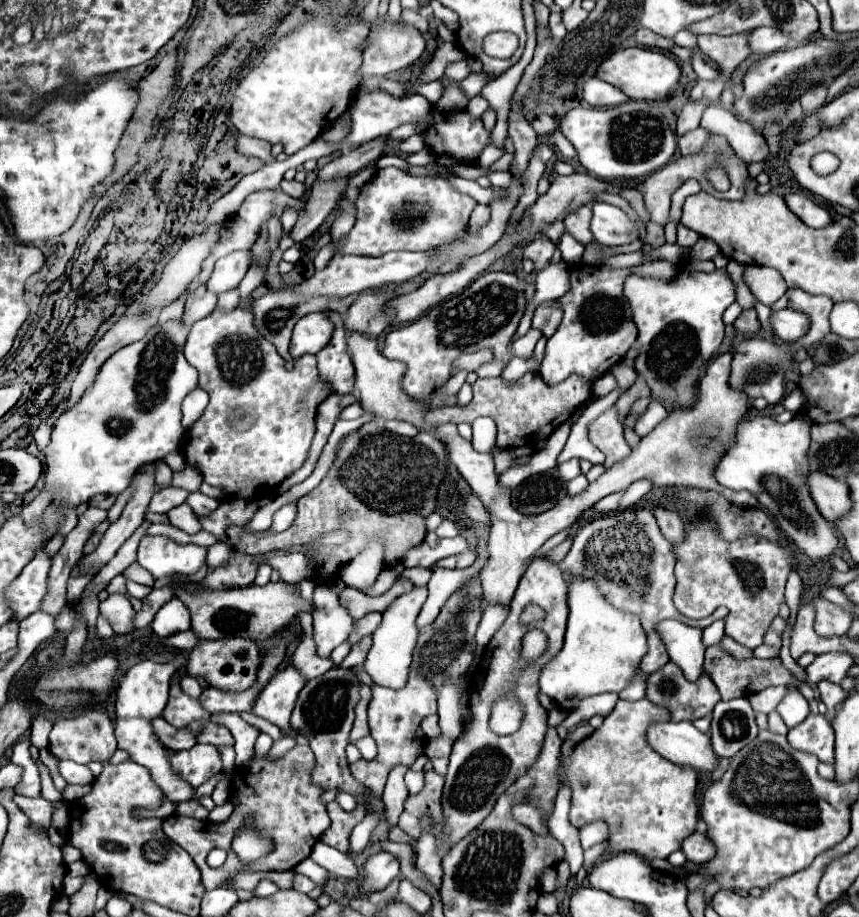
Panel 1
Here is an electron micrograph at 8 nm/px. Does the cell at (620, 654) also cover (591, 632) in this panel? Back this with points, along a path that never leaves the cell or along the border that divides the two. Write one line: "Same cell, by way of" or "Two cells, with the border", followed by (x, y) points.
Same cell, by way of (606, 639)

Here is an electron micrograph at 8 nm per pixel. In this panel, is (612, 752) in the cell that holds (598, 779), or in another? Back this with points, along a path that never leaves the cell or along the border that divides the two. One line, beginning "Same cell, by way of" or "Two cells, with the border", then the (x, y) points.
Same cell, by way of (601, 766)

